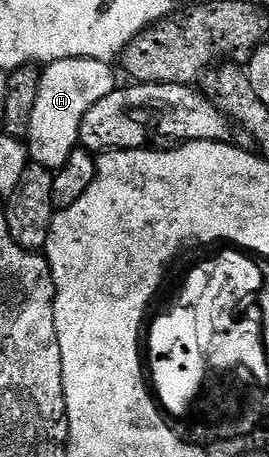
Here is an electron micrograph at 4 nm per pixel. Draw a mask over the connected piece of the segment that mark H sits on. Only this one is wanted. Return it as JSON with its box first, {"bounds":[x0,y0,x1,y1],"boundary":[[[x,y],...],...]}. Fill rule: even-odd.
{"bounds":[27,58,119,170],"boundary":[[[67,58],[44,65],[39,82],[39,94],[35,97],[35,110],[31,110],[31,122],[27,143],[32,163],[50,170],[61,168],[79,146],[79,126],[83,118],[99,98],[107,98],[118,87],[119,80],[113,73],[112,63],[104,60]]]}

